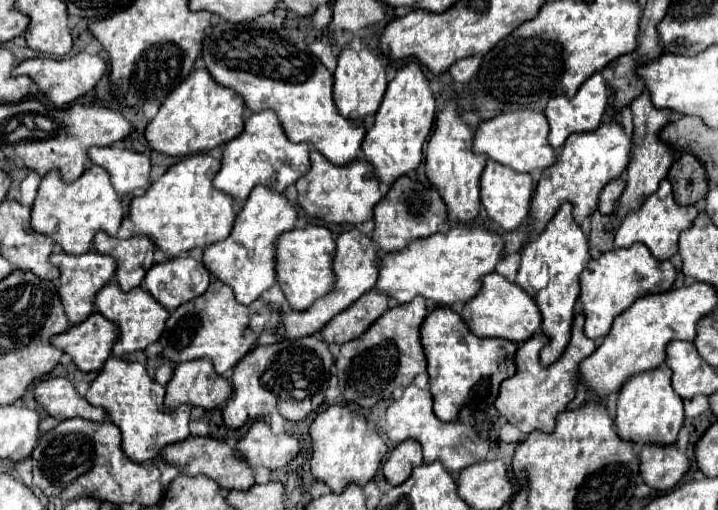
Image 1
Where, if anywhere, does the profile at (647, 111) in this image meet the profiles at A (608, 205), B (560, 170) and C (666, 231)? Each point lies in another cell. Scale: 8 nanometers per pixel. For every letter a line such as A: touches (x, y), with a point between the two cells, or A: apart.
A: touches (619, 198)
B: touches (631, 151)
C: touches (640, 203)

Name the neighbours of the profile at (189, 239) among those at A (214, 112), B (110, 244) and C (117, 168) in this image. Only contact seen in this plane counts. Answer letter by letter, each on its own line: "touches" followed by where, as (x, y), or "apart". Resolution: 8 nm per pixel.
A: touches (193, 153)
B: touches (150, 237)
C: touches (144, 190)

